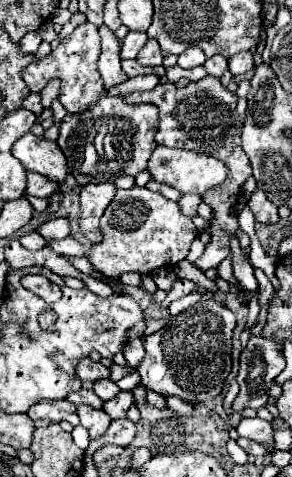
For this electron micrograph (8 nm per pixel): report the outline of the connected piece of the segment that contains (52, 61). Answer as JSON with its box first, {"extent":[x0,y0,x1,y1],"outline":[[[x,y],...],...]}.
{"extent":[23,21,105,113],"outline":[[[89,21],[81,23],[69,37],[61,39],[61,43],[43,59],[43,61],[33,61],[25,71],[23,71],[23,79],[29,85],[29,89],[33,93],[39,93],[49,79],[59,79],[61,81],[61,89],[59,89],[59,101],[61,105],[69,111],[69,113],[81,113],[85,111],[95,99],[97,95],[105,89],[101,75],[97,71],[97,59],[99,59],[99,51],[101,51],[101,43],[99,43],[99,31],[95,25],[91,25]]]}

